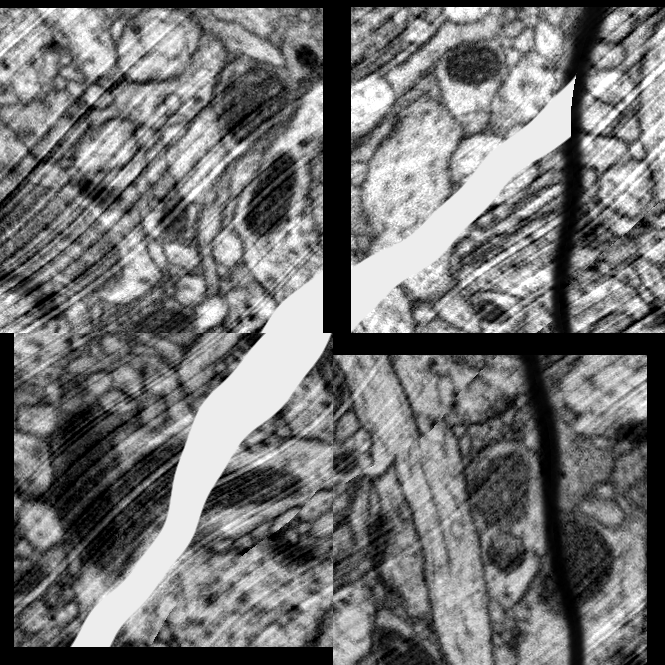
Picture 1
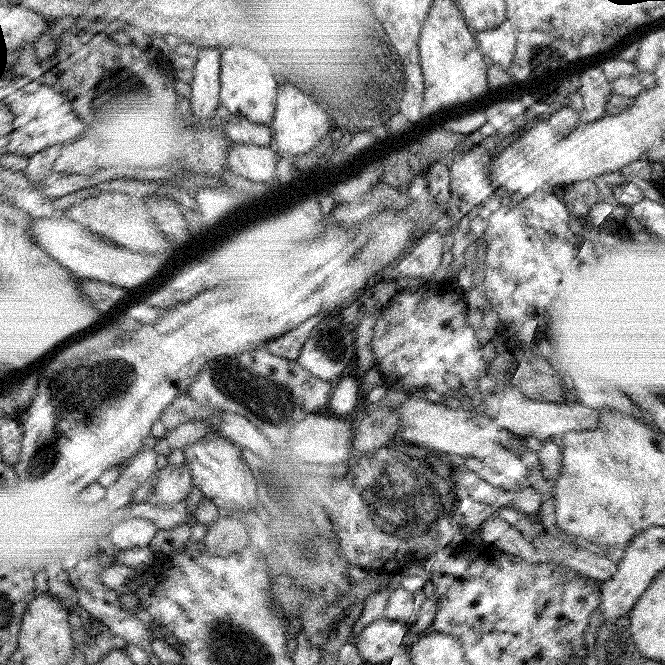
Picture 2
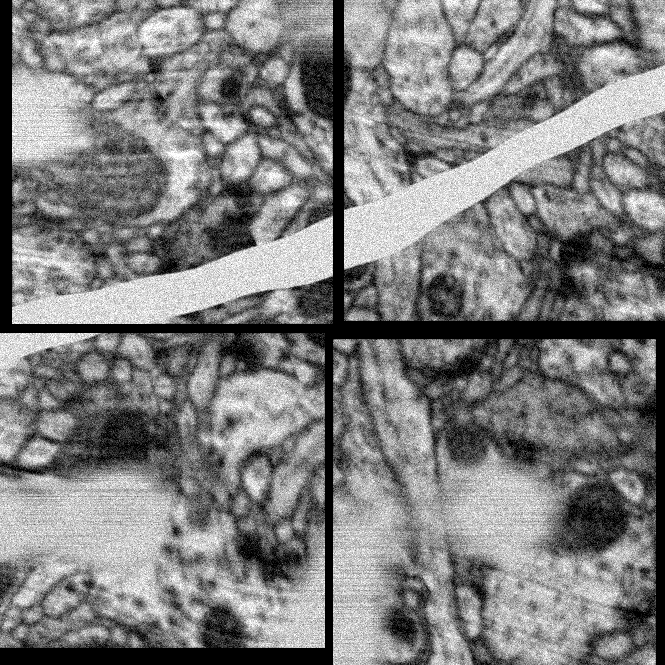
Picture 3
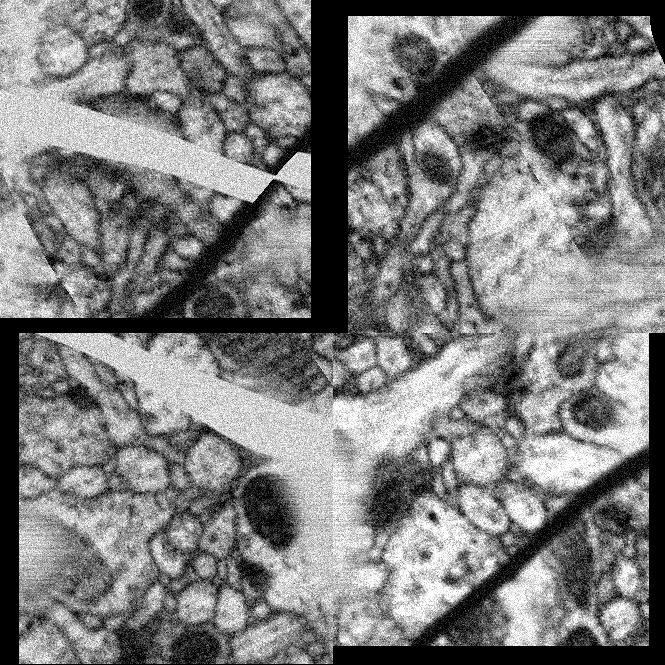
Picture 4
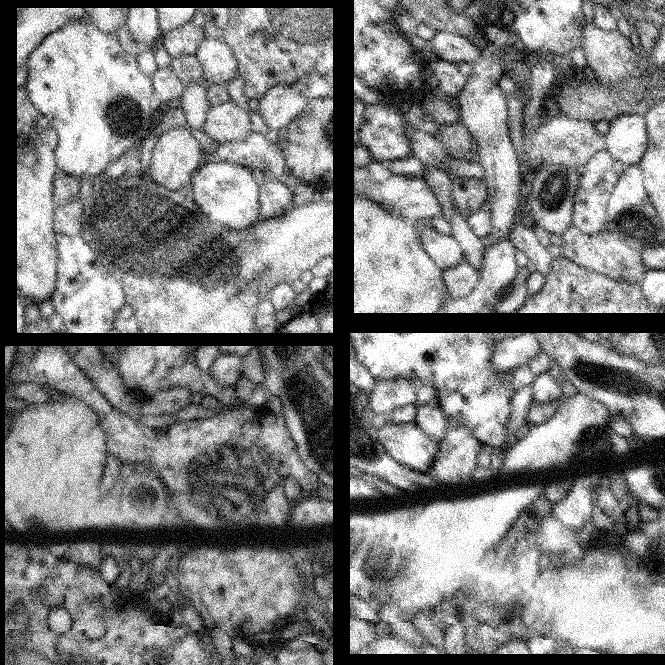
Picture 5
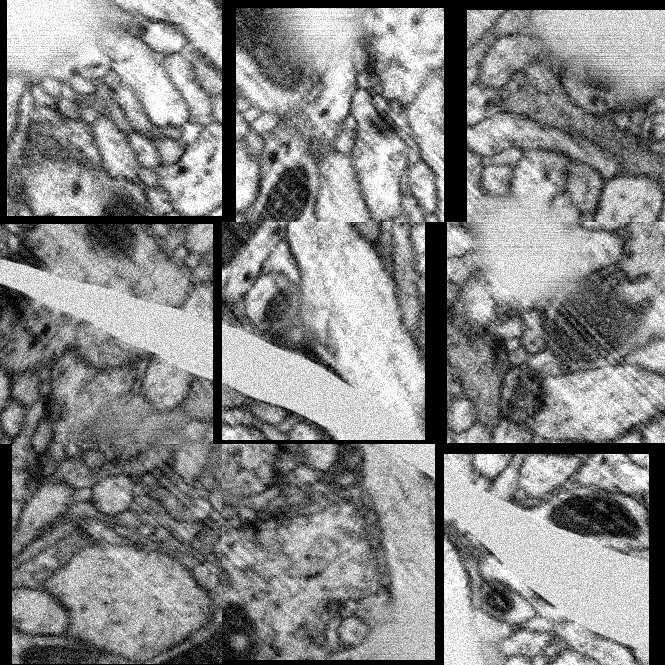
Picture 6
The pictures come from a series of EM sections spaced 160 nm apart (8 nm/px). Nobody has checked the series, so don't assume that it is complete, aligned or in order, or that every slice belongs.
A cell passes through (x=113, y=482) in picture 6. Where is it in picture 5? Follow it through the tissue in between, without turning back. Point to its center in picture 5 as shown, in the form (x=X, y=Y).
(x=144, y=501)

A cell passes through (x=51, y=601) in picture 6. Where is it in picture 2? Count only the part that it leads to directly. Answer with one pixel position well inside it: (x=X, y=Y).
(x=651, y=551)

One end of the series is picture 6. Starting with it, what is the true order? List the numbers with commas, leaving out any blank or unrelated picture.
6, 2, 5, 4, 3, 1

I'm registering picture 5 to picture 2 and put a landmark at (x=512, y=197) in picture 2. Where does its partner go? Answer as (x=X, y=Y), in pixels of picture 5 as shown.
(x=570, y=54)

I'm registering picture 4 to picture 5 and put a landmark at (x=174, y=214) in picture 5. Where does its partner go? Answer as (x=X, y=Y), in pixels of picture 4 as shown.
(x=242, y=356)

